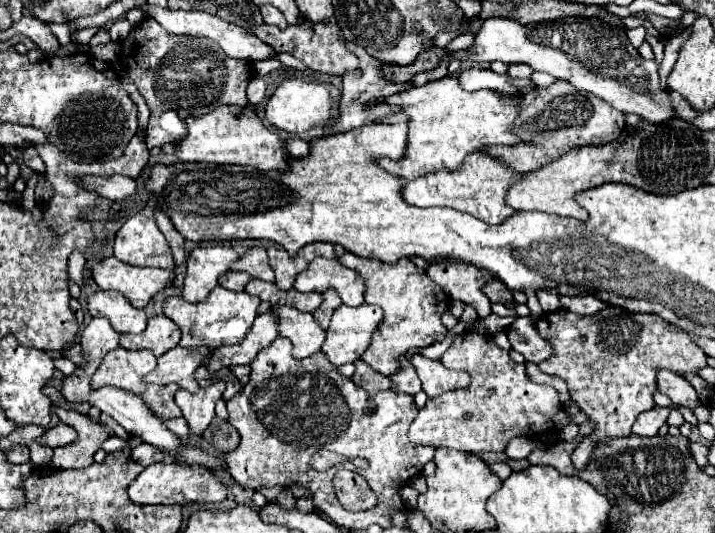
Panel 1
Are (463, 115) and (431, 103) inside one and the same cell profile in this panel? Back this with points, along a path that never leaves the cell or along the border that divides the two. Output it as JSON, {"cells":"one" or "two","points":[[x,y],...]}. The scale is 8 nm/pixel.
{"cells":"one","points":[[456,111]]}

